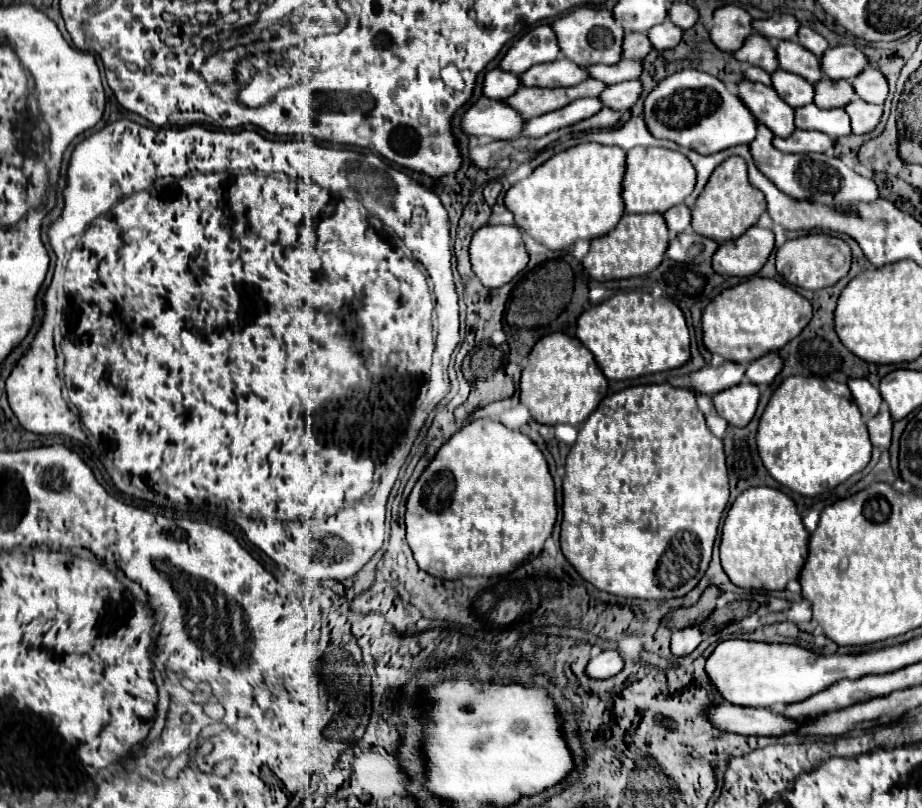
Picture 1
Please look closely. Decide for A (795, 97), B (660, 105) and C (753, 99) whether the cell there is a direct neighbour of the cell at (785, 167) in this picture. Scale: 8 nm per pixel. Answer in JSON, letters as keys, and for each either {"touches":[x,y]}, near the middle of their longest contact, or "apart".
{"A":"apart","B":{"touches":[755,134]},"C":{"touches":[767,127]}}

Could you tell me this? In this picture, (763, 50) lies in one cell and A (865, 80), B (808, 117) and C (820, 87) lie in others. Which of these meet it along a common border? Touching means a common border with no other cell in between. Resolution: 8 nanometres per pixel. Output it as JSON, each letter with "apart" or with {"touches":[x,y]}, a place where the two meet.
{"A":"apart","B":"apart","C":"apart"}

